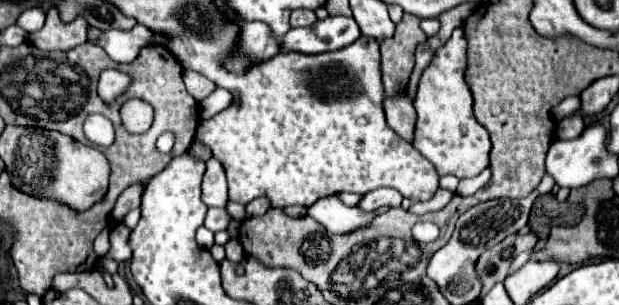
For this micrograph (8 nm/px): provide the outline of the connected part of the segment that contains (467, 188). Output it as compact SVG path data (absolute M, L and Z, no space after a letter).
M484 169L478 177L474 177L474 179L462 179L460 181L460 185L458 185L458 189L456 189L456 193L458 195L472 195L472 193L476 193L478 189L482 189L486 183L488 183L488 179L490 179L490 169Z

